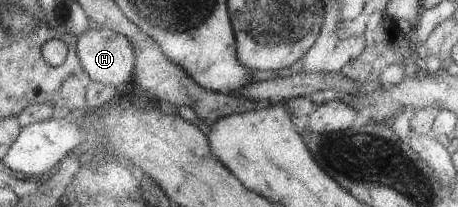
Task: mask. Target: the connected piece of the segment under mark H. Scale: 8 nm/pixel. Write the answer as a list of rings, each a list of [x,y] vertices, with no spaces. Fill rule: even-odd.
[[[100,27],[99,29],[84,30],[77,38],[77,54],[83,67],[84,77],[87,80],[120,86],[134,77],[136,53],[133,42],[124,34],[115,32],[110,28]]]

